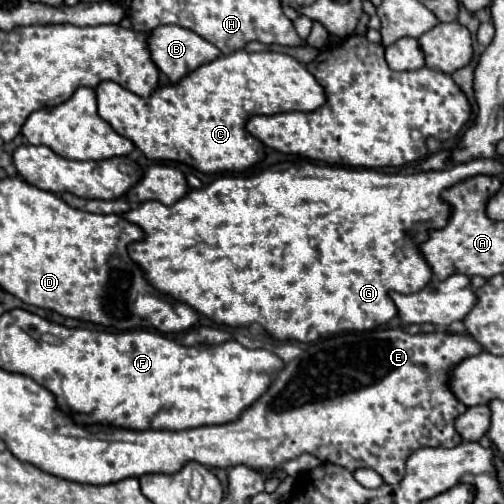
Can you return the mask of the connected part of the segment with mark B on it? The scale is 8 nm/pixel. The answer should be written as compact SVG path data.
M161 25L153 29L149 47L153 61L173 85L187 73L199 69L199 65L205 65L221 55L215 45L179 25Z

